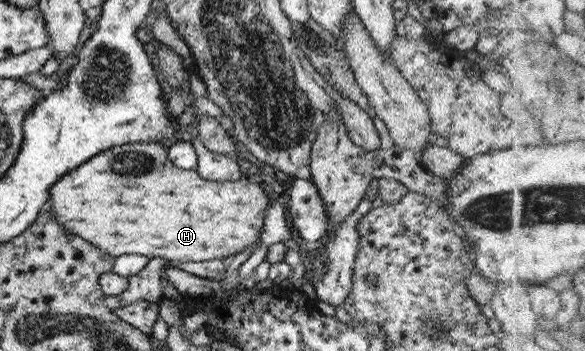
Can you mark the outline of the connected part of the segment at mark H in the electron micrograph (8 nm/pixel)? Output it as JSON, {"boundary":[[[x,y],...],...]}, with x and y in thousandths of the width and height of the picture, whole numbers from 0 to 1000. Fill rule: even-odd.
{"boundary":[[[221,407],[219,413],[195,416],[188,425],[161,439],[149,462],[135,467],[128,484],[101,507],[97,519],[87,524],[84,536],[84,570],[77,575],[75,590],[82,590],[94,630],[121,670],[140,678],[145,689],[154,689],[162,707],[174,712],[179,724],[191,732],[207,729],[209,724],[239,724],[250,732],[282,735],[296,746],[347,746],[364,735],[385,732],[402,718],[412,718],[439,684],[448,655],[450,598],[458,590],[460,567],[450,550],[441,527],[438,507],[412,507],[402,516],[368,519],[344,507],[333,481],[313,484],[299,473],[284,447],[284,416],[272,407]]]}

